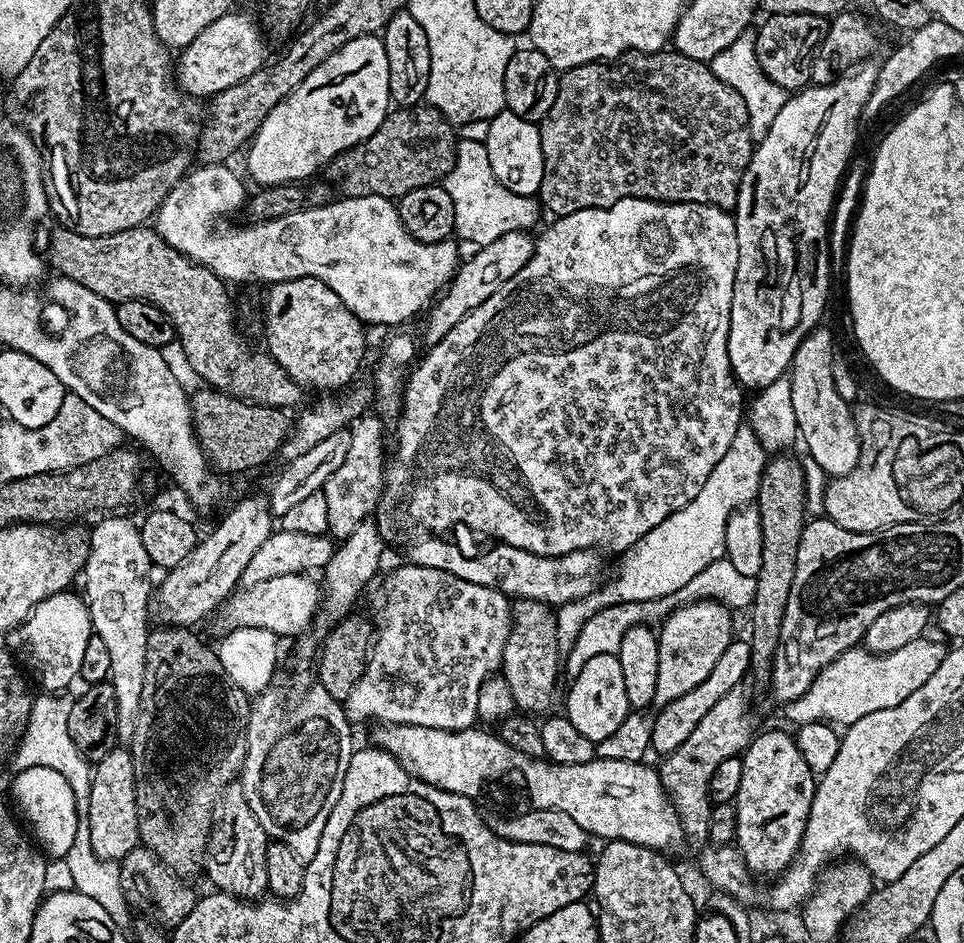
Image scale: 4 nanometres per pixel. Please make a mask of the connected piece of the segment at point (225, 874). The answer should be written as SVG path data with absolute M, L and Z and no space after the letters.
M233 782L225 788L216 806L212 822L212 833L208 839L206 873L212 879L211 887L249 902L263 897L268 892L266 882L266 850L270 838L262 830L254 810L246 802L246 794L239 783Z

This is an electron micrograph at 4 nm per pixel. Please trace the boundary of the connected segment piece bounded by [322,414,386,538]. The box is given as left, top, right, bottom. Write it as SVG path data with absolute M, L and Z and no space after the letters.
M372 414L356 421L351 429L350 450L346 450L346 462L334 470L322 489L326 498L326 518L328 532L333 537L345 538L351 534L356 524L371 517L380 500L384 488L384 450L386 440L376 440L376 424L372 424Z

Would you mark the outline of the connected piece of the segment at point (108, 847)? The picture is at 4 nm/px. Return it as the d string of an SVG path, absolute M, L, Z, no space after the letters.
M114 747L110 754L106 754L106 758L95 761L86 811L90 846L94 846L94 850L103 860L119 862L140 844L136 775L132 754L127 747Z

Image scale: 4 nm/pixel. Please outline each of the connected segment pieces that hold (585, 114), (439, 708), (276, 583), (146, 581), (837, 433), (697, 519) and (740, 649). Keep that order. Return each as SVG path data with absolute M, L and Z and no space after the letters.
M675 50L659 52L625 52L614 60L583 64L559 73L558 94L554 106L539 121L542 158L544 159L544 177L538 193L538 200L545 209L552 211L553 217L574 214L587 208L608 208L622 198L642 198L643 200L662 200L669 204L713 204L725 210L736 207L736 191L740 188L740 179L746 166L752 161L754 141L748 129L746 102L730 86L726 86L712 73L705 61L686 58Z
M401 563L401 568L396 568L380 584L380 589L372 596L372 612L374 617L374 639L370 645L368 666L364 669L360 680L352 687L346 701L348 719L356 720L380 720L381 725L409 724L410 726L426 726L434 730L446 730L447 732L461 732L473 727L478 720L478 694L482 686L490 676L495 676L501 671L504 662L504 647L506 638L512 629L512 604L509 597L503 592L478 586L474 582L466 582L466 578L458 578L454 574L446 574L446 570L434 570L417 564Z
M282 574L278 578L266 578L266 582L258 582L253 588L237 591L223 605L224 628L265 628L277 638L296 638L301 632L312 626L316 609L320 605L321 585L316 584L311 575Z
M110 514L99 519L102 521L95 526L90 536L90 542L88 541L82 580L86 582L84 597L91 614L93 633L103 638L110 653L108 680L115 686L118 701L117 741L122 744L130 744L133 740L134 730L137 728L138 710L141 708L142 687L145 681L146 642L150 631L148 608L150 612L154 594L154 580L152 584L154 567L146 548L144 548L144 543L142 543L139 527L120 515L122 514Z
M817 326L802 338L787 376L790 380L791 401L797 419L799 439L808 447L812 460L825 472L825 477L835 478L850 474L858 462L860 435L850 404L842 400L834 386L832 360L832 332L825 326Z
M749 426L739 428L734 434L734 442L730 442L730 450L726 450L722 462L710 470L710 478L706 478L702 490L698 490L698 494L694 494L694 498L690 498L682 510L658 522L650 534L643 536L634 547L619 557L616 577L609 584L607 581L586 598L572 600L555 609L561 653L567 654L571 650L586 620L594 617L604 607L616 603L646 602L648 599L660 599L674 594L706 566L716 559L724 558L726 522L737 508L751 505L755 501L765 463L766 451L754 430Z
M733 639L730 646L726 646L726 654L722 654L722 658L718 658L714 670L710 670L710 674L702 682L698 682L698 686L694 686L694 690L690 690L686 694L682 694L682 698L674 698L674 702L663 705L659 709L660 713L654 716L652 720L652 746L653 753L667 754L678 750L678 746L682 746L682 742L686 742L686 738L690 738L690 730L694 730L694 726L698 726L698 722L702 722L703 716L718 703L718 698L722 698L726 694L737 691L739 680L743 681L748 675L748 664L751 662L751 646L747 639Z

